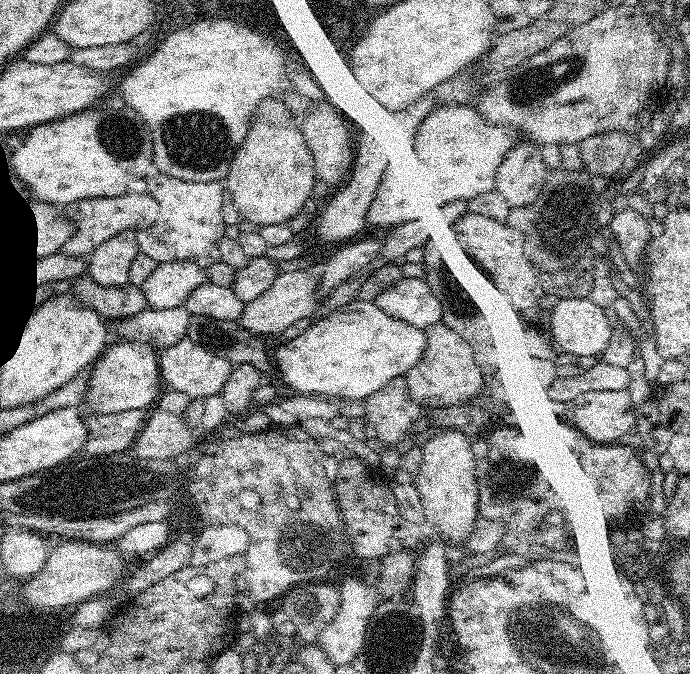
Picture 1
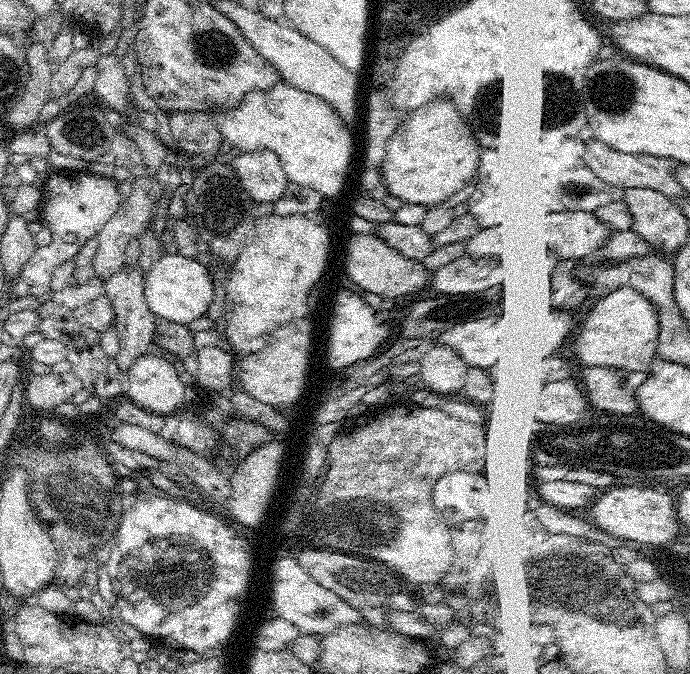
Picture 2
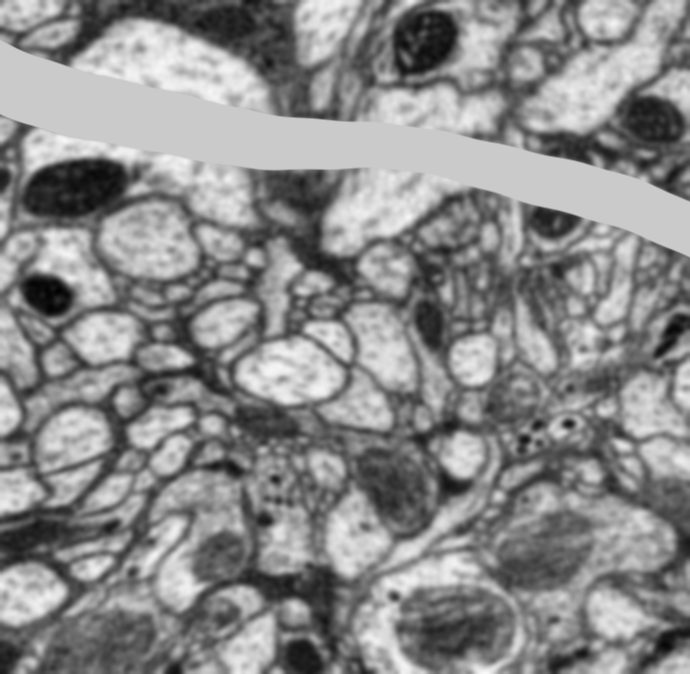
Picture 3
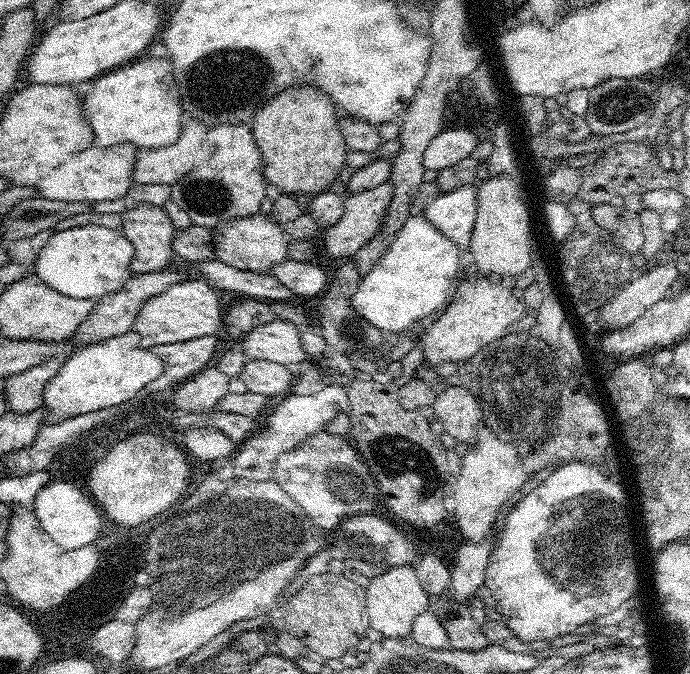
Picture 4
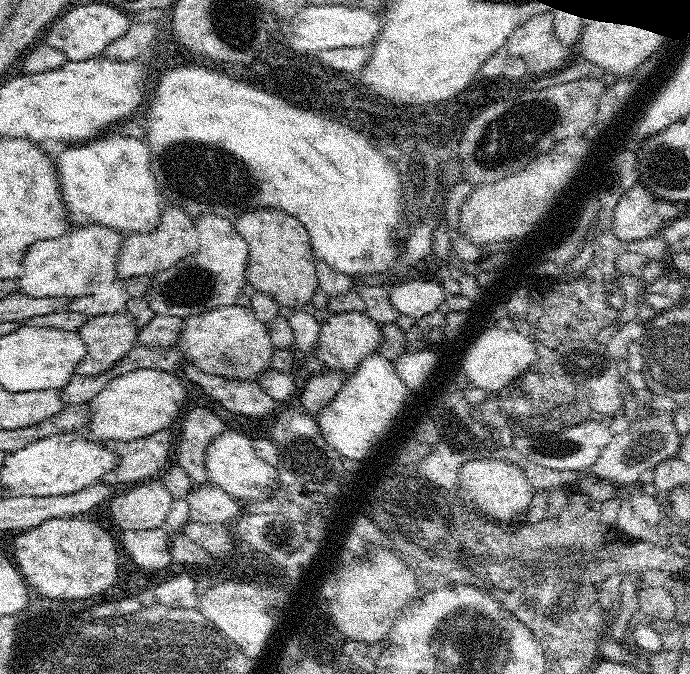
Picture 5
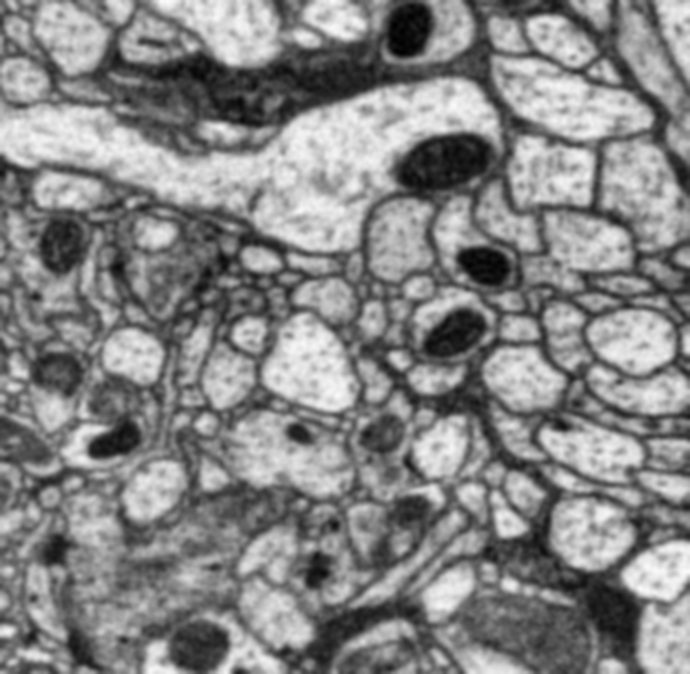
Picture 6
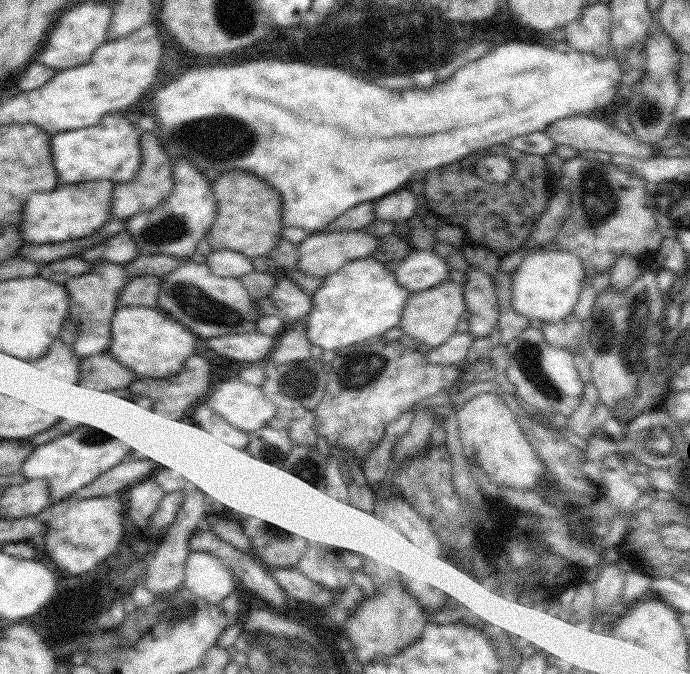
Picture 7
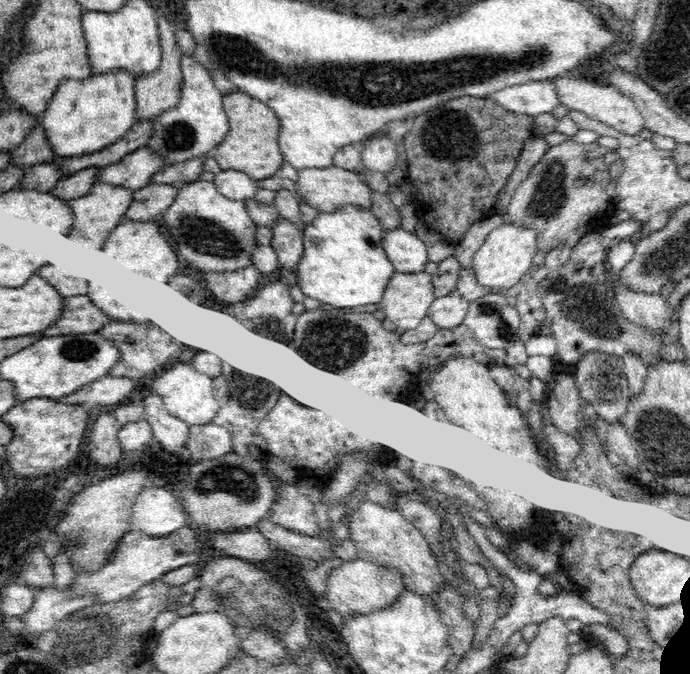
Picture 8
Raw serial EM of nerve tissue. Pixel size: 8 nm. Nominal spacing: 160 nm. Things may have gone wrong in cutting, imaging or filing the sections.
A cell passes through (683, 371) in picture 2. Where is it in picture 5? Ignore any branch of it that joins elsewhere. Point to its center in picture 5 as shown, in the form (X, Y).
(55, 466)

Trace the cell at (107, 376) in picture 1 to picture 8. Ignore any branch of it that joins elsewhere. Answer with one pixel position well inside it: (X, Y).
(135, 256)

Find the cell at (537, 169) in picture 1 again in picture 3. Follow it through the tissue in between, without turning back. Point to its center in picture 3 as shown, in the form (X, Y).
(387, 270)

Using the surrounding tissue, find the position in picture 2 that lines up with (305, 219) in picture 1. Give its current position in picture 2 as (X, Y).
(399, 188)

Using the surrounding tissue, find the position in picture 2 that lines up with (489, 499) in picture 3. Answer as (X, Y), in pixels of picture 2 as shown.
(130, 443)

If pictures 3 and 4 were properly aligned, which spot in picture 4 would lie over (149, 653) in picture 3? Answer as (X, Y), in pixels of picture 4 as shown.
(283, 551)

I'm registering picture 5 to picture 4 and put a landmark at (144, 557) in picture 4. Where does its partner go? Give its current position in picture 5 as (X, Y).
(43, 636)

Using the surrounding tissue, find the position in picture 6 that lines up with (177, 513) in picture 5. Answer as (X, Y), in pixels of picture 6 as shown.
(505, 486)

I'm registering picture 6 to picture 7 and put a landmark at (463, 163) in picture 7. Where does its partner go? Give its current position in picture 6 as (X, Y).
(178, 227)

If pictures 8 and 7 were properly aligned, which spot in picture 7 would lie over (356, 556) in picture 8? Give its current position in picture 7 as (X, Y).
(387, 622)

